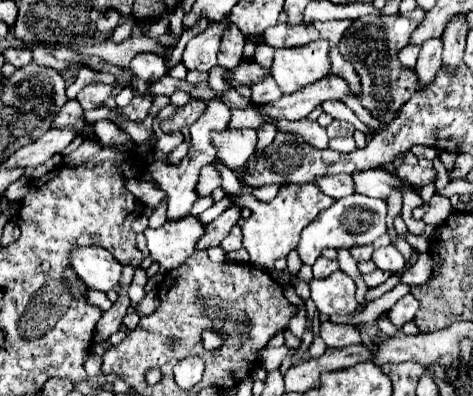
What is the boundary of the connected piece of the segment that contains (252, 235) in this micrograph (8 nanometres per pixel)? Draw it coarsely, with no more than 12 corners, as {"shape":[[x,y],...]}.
{"shape":[[218,166],[240,220],[250,262],[266,272],[298,244],[300,232],[334,204],[316,184],[284,184],[270,202]]}

